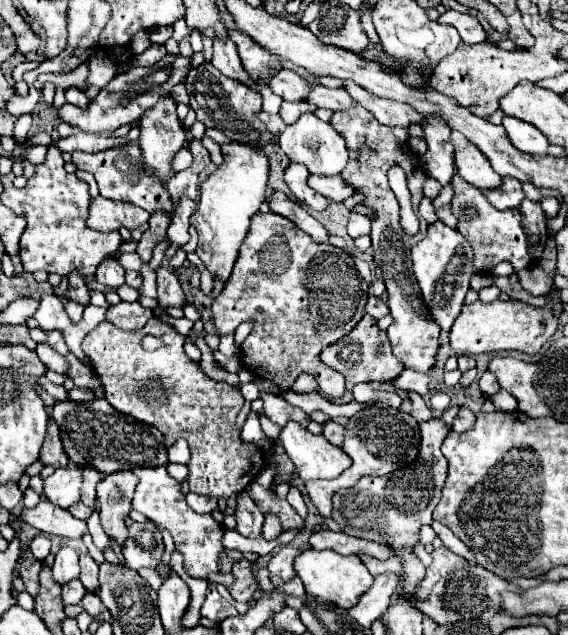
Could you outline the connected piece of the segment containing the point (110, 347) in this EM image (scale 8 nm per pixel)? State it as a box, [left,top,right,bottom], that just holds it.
[81,318,265,498]

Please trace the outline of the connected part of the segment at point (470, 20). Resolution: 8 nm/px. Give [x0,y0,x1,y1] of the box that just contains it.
[437,10,487,44]

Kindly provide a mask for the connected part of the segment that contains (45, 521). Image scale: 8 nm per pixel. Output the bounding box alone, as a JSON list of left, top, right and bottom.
[19,498,87,538]

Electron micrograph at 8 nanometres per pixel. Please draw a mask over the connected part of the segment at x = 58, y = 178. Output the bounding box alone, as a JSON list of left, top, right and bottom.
[1,146,121,276]

